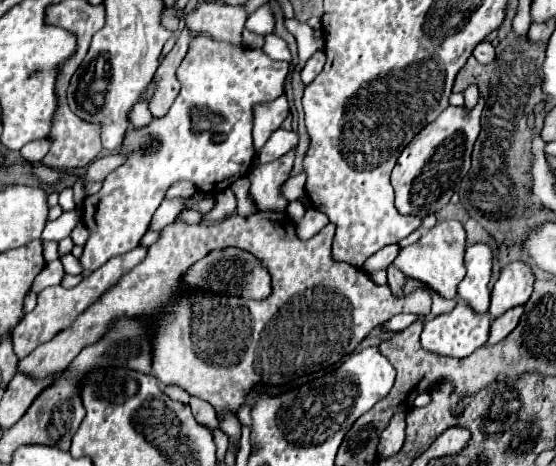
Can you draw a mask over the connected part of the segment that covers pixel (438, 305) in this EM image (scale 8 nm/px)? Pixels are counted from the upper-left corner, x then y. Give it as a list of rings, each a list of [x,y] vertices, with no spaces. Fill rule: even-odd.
[[[431,291],[431,295],[433,295],[433,309],[431,309],[433,317],[443,315],[443,313],[451,311],[451,307],[455,307],[455,299],[439,299],[439,295],[435,295],[433,291]]]

